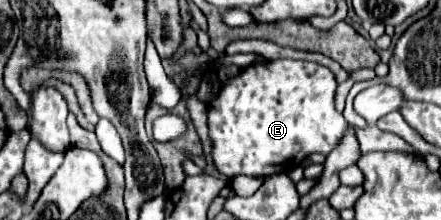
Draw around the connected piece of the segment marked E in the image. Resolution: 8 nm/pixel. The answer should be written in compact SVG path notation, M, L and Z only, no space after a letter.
M273 60L251 64L237 78L219 90L209 104L209 130L213 138L213 162L225 176L257 176L265 178L279 172L289 172L299 166L309 154L329 154L343 138L347 120L333 106L337 82L329 68L301 60Z

